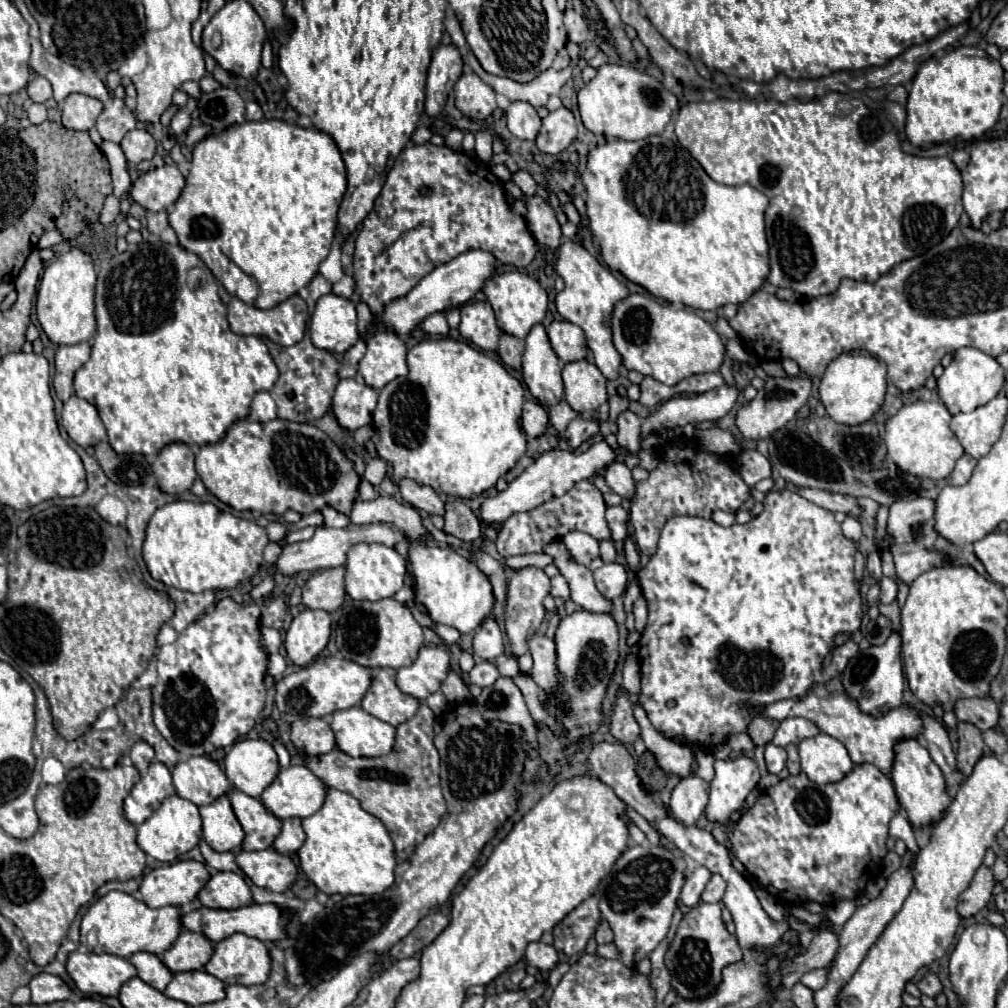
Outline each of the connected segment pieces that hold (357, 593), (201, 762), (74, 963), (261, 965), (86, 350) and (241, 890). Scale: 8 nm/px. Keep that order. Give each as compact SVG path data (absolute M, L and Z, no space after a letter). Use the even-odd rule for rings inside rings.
M357 543L347 553L345 591L353 599L367 599L367 601L393 597L403 587L405 571L407 571L405 559L393 547L387 547L381 543Z
M189 757L173 769L175 793L195 805L207 805L229 789L229 779L221 767L207 757Z
M73 951L67 957L65 969L67 969L69 977L75 981L79 991L83 991L87 995L103 995L103 997L117 997L121 985L125 981L129 981L131 977L135 977L135 967L127 959L121 959L117 955L107 955L107 953L97 955L93 951L87 951L87 953Z
M235 933L215 943L205 971L227 985L265 983L271 969L271 957L263 941Z
M77 343L77 345L61 345L55 353L55 377L53 387L61 401L67 401L73 391L73 375L75 371L89 359L91 345Z
M215 873L199 891L199 901L211 909L237 909L251 905L251 891L237 873Z

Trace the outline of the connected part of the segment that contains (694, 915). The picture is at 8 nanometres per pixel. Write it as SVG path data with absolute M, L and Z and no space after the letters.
M699 903L681 921L675 939L669 945L665 963L671 971L671 987L679 999L703 999L715 991L721 981L721 969L743 957L743 951L733 935L727 933L721 919L721 903Z

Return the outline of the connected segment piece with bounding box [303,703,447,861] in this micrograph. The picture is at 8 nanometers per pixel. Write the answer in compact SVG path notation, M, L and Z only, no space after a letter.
M421 703L415 717L397 727L397 739L393 751L385 757L351 757L341 749L319 757L303 757L305 765L323 781L329 789L339 789L353 795L361 807L383 821L393 843L395 855L407 861L415 847L439 825L447 811L441 787L439 787L439 753L433 745L435 713L427 703Z

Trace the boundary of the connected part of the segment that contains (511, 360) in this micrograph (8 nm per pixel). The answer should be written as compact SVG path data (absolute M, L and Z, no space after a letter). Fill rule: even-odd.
M503 333L501 339L499 339L499 357L505 365L513 367L513 369L521 369L521 355L523 355L523 339L519 337L513 337L513 335L507 335Z

